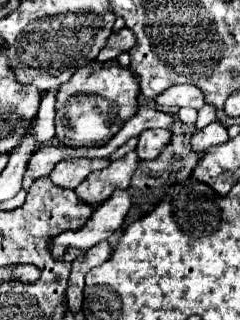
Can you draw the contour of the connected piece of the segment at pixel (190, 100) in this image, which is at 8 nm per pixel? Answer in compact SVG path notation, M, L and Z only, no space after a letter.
M191 85L171 87L163 95L159 95L155 101L163 107L193 107L193 109L201 109L205 103L199 87L191 87Z

